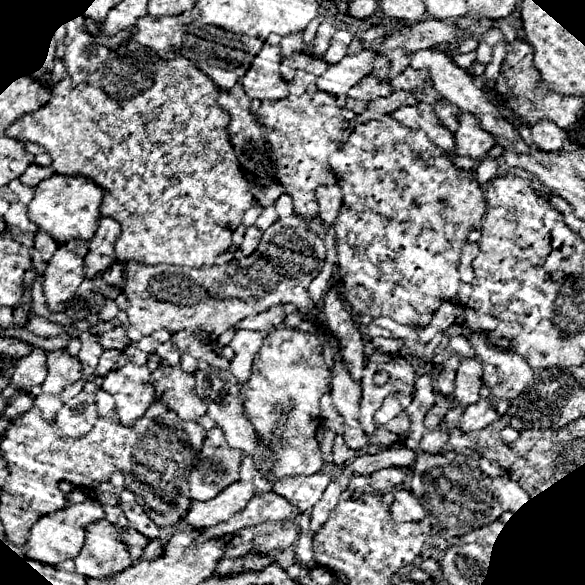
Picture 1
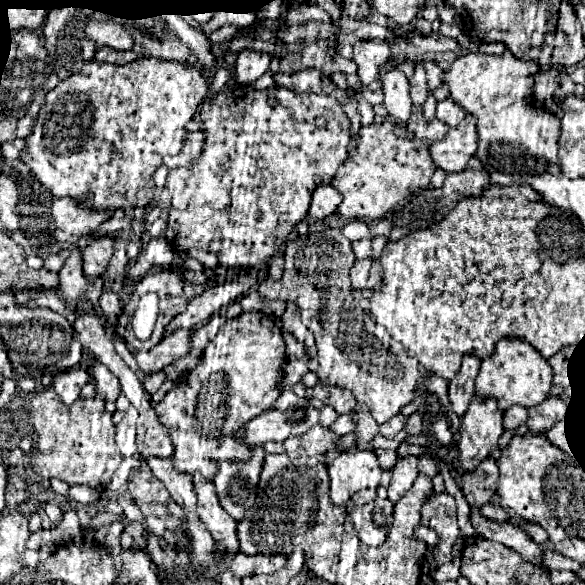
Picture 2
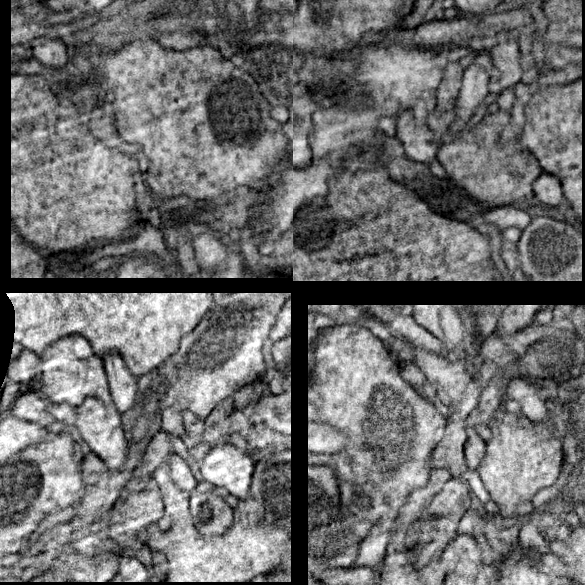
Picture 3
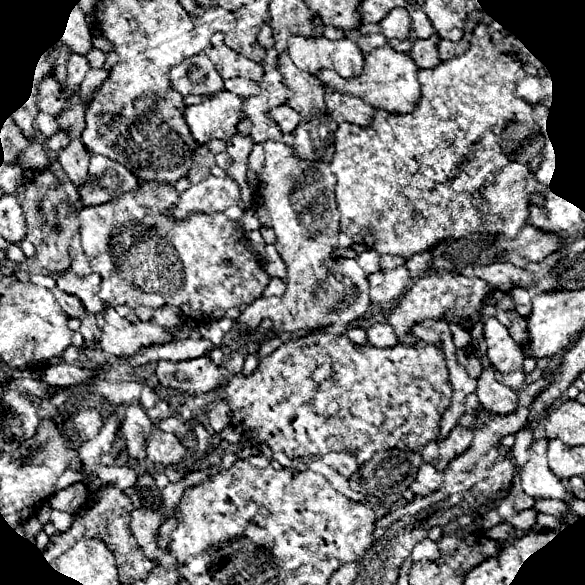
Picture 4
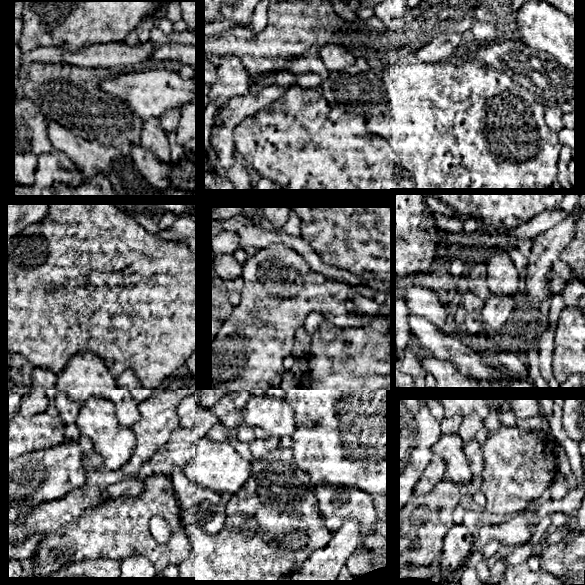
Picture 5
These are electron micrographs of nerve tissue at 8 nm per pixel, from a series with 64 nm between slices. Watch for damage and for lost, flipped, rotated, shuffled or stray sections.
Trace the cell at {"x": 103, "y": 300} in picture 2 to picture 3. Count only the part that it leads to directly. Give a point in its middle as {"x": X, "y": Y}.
{"x": 487, "y": 325}

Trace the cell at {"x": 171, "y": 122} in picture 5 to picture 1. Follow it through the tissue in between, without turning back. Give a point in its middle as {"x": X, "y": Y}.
{"x": 338, "y": 45}

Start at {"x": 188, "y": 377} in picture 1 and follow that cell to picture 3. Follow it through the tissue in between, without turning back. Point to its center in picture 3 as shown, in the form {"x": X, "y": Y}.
{"x": 260, "y": 443}

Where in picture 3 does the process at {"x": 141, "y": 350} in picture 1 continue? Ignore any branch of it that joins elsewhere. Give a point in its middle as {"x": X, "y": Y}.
{"x": 222, "y": 416}

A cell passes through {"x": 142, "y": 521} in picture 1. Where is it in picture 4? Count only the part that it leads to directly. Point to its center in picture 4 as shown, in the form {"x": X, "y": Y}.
{"x": 53, "y": 143}

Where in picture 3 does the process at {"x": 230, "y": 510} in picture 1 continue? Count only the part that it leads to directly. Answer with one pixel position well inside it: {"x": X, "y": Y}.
{"x": 373, "y": 546}

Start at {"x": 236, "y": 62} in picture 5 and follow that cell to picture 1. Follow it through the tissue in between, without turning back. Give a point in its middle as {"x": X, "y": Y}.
{"x": 404, "y": 42}

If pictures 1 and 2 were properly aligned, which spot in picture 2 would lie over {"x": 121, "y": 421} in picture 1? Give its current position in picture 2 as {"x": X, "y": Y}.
{"x": 338, "y": 502}

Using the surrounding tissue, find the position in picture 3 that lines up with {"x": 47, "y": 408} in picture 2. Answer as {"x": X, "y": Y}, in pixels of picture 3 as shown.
{"x": 552, "y": 420}

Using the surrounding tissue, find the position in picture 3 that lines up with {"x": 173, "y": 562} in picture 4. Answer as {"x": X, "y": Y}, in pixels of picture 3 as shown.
{"x": 285, "y": 169}

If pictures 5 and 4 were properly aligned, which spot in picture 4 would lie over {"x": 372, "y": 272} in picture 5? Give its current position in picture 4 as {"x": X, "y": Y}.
{"x": 271, "y": 360}

